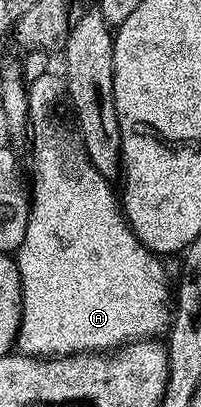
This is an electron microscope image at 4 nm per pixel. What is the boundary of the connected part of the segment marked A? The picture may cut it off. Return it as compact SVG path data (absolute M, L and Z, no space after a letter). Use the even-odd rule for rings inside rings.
M49 73L45 77L37 77L27 88L27 100L29 101L29 131L31 143L31 179L29 175L29 214L27 228L23 243L17 252L19 276L21 277L21 293L23 294L23 319L19 323L19 338L17 347L24 355L36 357L58 357L60 355L77 355L80 353L107 353L112 349L118 349L124 343L134 343L136 339L149 339L159 337L168 330L173 318L173 291L167 288L167 271L163 268L164 260L139 240L133 233L127 219L123 216L120 200L111 192L112 184L104 179L101 173L89 161L89 157L83 151L83 144L70 130L66 131L55 120L55 106L65 95L65 83L58 74Z

